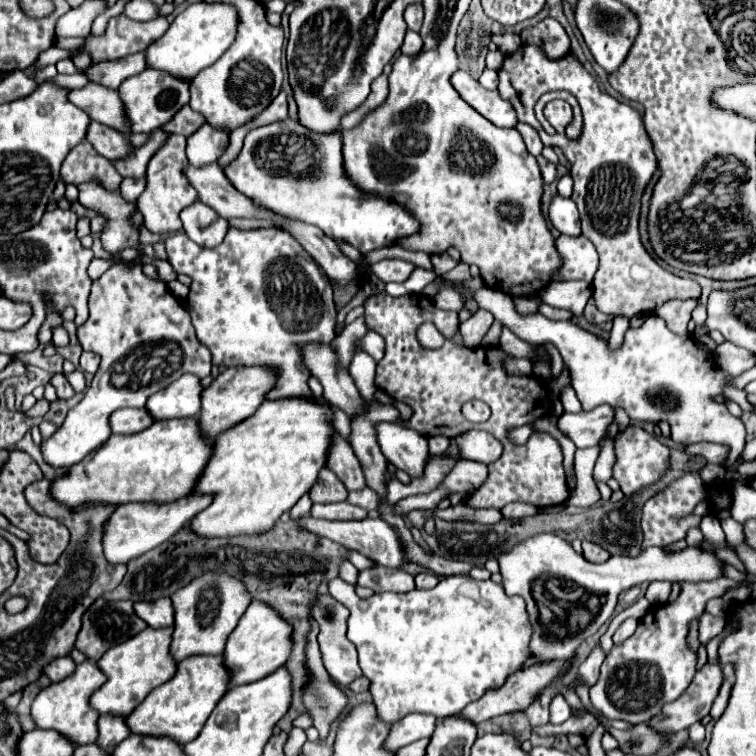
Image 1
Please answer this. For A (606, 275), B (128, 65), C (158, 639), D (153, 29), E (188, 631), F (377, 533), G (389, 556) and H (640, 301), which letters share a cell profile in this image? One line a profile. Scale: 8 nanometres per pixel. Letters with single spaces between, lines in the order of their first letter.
A H
B
C
D
E
F G

